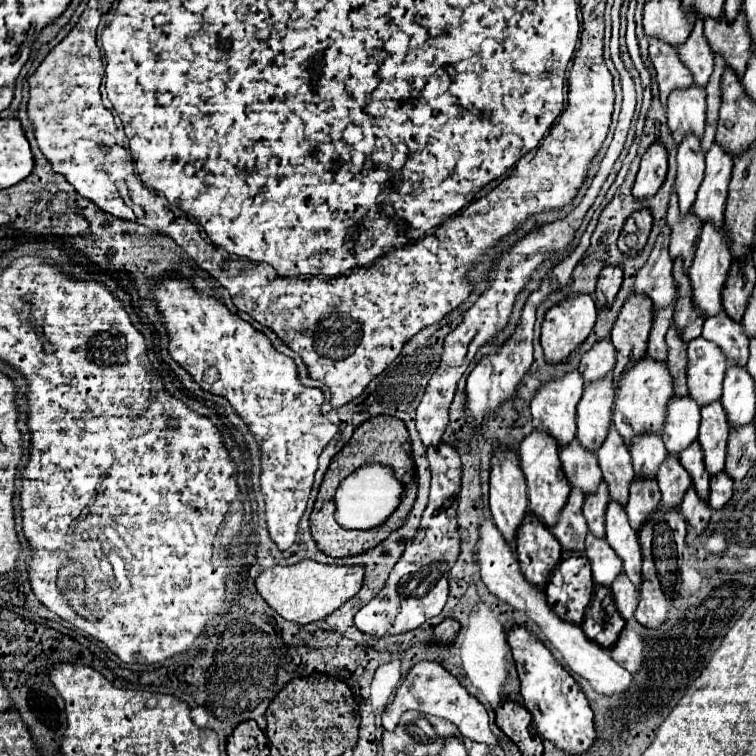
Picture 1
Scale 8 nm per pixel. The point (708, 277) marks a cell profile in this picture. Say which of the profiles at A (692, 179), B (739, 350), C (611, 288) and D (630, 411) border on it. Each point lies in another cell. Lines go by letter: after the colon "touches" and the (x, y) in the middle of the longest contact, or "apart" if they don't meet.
A: apart
B: touches (715, 314)
C: apart
D: apart

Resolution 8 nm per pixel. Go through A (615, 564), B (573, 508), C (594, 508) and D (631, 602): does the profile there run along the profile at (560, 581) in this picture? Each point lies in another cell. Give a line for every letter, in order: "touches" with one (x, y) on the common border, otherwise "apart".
A: touches (590, 568)
B: touches (573, 552)
C: apart
D: apart

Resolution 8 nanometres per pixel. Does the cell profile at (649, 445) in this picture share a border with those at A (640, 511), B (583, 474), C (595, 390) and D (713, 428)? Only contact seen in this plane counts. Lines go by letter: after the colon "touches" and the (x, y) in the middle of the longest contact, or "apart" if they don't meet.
A: touches (643, 479)
B: apart
C: apart
D: apart

